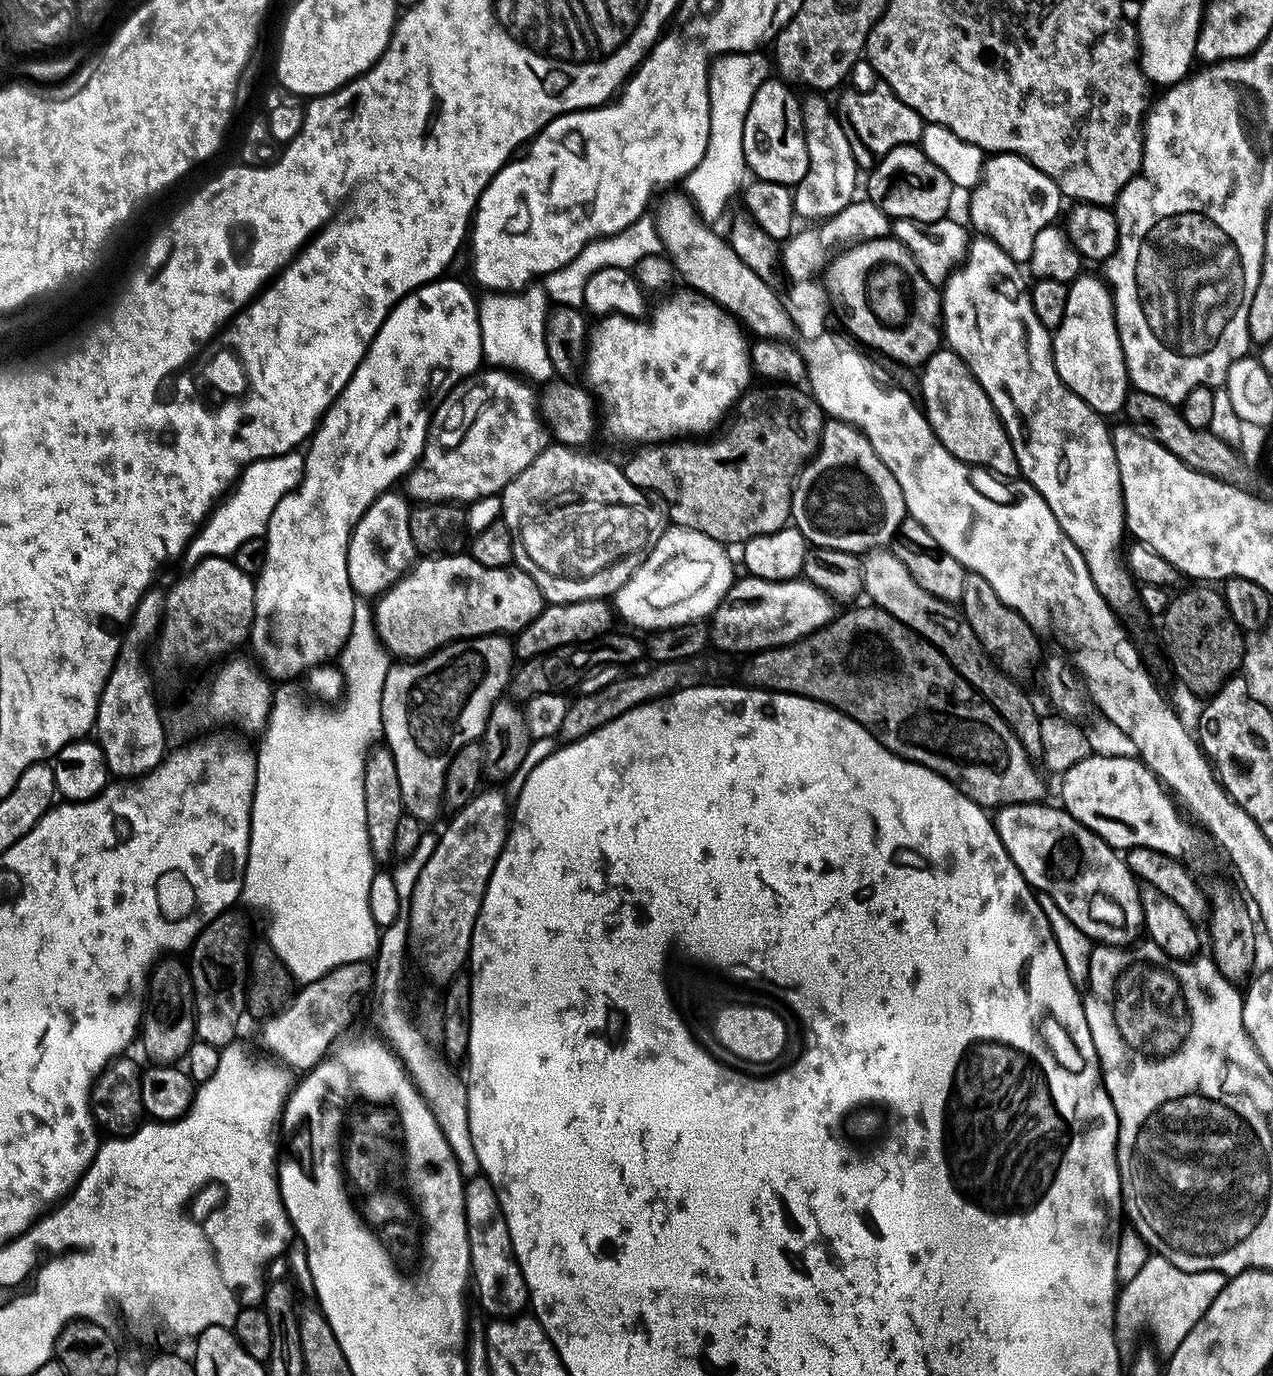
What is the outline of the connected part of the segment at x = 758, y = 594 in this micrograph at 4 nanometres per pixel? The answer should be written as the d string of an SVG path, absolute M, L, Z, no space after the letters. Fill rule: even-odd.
M746 575L733 583L712 613L711 643L717 644L721 653L751 654L767 648L780 648L825 628L837 615L838 608L832 597L808 580L767 580Z

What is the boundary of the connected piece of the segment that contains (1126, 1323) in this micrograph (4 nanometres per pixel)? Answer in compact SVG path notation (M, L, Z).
M1155 1254L1149 1255L1146 1264L1140 1269L1138 1275L1130 1280L1128 1284L1121 1287L1117 1295L1115 1308L1115 1330L1116 1339L1122 1344L1132 1341L1142 1328L1148 1328L1154 1338L1155 1349L1163 1355L1171 1355L1186 1335L1194 1328L1196 1322L1202 1318L1214 1298L1220 1294L1224 1288L1227 1277L1218 1271L1182 1271L1173 1263L1169 1262L1165 1256Z

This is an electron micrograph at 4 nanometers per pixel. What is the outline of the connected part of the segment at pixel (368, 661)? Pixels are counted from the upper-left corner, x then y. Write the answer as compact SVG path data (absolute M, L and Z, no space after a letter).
M357 602L354 606L354 626L350 638L346 638L346 646L340 651L338 667L344 676L344 691L342 699L333 712L315 712L308 708L308 704L295 692L292 686L280 686L275 689L272 709L268 715L268 725L259 737L260 748L256 752L256 785L252 799L252 817L250 818L250 846L248 847L248 861L244 871L244 885L240 891L240 900L250 907L257 908L262 915L268 916L268 936L266 942L274 950L274 954L286 966L297 985L303 986L322 978L330 970L340 964L353 964L359 960L371 961L379 950L382 928L376 924L370 914L370 882L378 871L378 861L370 850L370 834L366 832L366 794L364 793L364 767L366 758L378 733L382 729L382 686L386 682L386 674L390 667L390 654L384 649L384 643L378 638L376 624L372 621L373 609L364 602Z

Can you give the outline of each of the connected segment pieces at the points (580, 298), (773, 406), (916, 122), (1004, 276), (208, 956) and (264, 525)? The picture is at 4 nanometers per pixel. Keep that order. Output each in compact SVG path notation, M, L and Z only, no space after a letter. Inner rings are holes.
M646 212L637 218L634 223L628 224L625 230L614 232L601 239L590 240L582 248L577 258L568 264L564 264L556 271L547 273L542 280L542 287L548 295L548 299L555 305L568 305L571 308L580 308L584 305L586 283L590 282L590 277L604 269L633 269L642 258L650 255L661 255L663 244L660 234L657 232L655 217Z
M776 387L780 388L745 392L722 431L711 438L677 438L637 447L633 451L636 453L628 461L623 461L626 478L645 492L658 494L666 505L668 519L672 524L686 526L690 530L702 530L702 534L710 534L710 538L725 546L739 545L758 534L774 534L774 530L789 527L792 518L792 488L804 465L816 454L826 414L821 410L820 403L803 387Z
M876 82L865 92L848 92L838 103L839 113L854 141L856 154L861 165L873 163L874 158L890 154L903 144L919 145L925 120L913 108L906 106L894 90L883 82Z
M977 235L969 243L963 264L949 274L948 279L942 285L940 298L942 340L947 347L952 349L954 354L958 354L958 358L962 358L962 362L966 362L966 366L974 374L974 378L980 383L982 390L986 390L986 394L990 398L994 410L1000 416L1000 421L1004 423L1006 434L1014 446L1014 454L1018 458L1018 466L1020 467L1020 476L1032 484L1034 490L1038 490L1038 494L1042 494L1042 498L1046 498L1046 506L1050 506L1050 510L1054 510L1054 518L1058 518L1058 526L1062 526L1066 538L1070 538L1070 542L1074 542L1074 546L1078 546L1082 558L1086 558L1086 566L1090 570L1090 578L1094 578L1094 586L1098 586L1098 594L1102 594L1102 598L1106 598L1106 602L1116 611L1117 616L1127 618L1132 611L1137 611L1138 585L1126 567L1126 556L1122 551L1126 544L1126 539L1124 540L1124 536L1126 537L1124 499L1122 498L1122 478L1118 474L1118 458L1114 454L1110 424L1099 412L1086 406L1086 402L1082 402L1082 398L1078 398L1078 394L1070 391L1066 382L1062 382L1062 378L1058 378L1058 370L1054 366L1054 358L1052 357L1052 332L1046 326L1042 326L1042 322L1038 322L1038 314L1034 314L1034 306L1032 305L1029 281L1024 281L1024 276L1020 272L1023 272L1021 265L1017 264L1014 258L1010 258L1010 254L1006 254L1006 250L1002 250L1002 246L998 246L998 242L994 242L989 236Z
M233 914L219 916L196 939L190 949L190 971L192 973L192 991L194 993L194 1011L196 1013L196 1035L201 1040L210 1042L221 1049L231 1045L236 1036L236 1027L240 1024L240 1015L246 1012L246 981L250 967L250 948L248 928Z
M300 450L262 458L246 466L227 495L212 509L196 537L188 544L188 564L196 565L200 560L211 556L231 558L238 546L242 546L242 542L250 542L250 538L263 537L268 530L270 514L276 512L278 502L282 502L282 498L291 496L292 491L299 488L305 471L306 456Z

